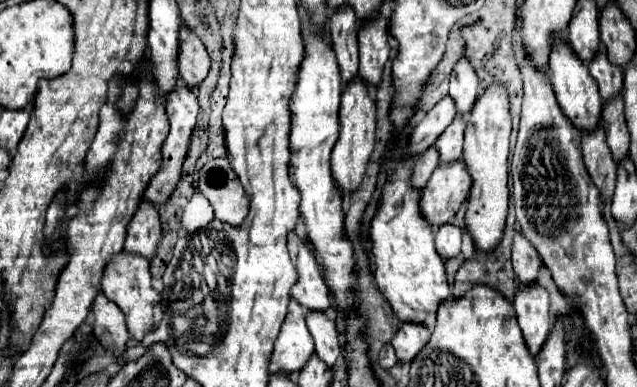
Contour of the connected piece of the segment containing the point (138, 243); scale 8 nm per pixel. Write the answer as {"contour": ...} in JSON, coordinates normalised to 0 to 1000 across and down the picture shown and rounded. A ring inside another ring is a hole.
{"contour":[[[221,514],[199,587],[196,649],[218,654],[224,664],[240,664],[250,623],[253,623],[250,550],[237,525],[231,525],[231,514]]]}

